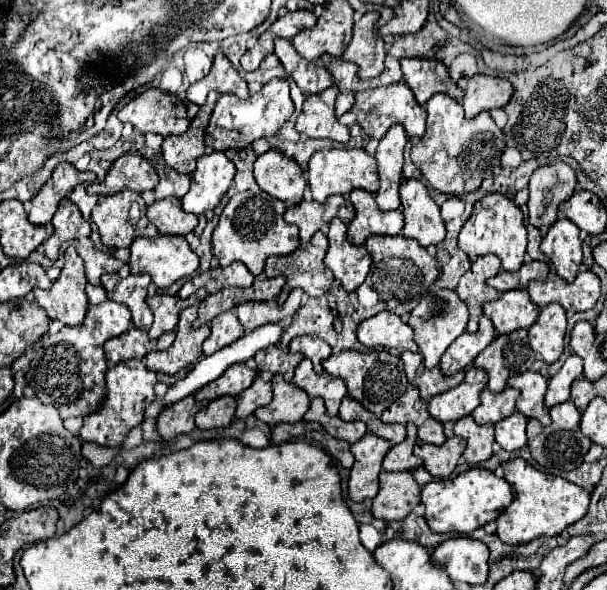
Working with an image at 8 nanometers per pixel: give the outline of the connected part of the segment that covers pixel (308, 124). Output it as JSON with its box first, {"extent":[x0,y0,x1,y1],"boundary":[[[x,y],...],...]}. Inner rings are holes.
{"extent":[297,85,350,143],"boundary":[[[331,85],[323,93],[309,95],[303,103],[303,111],[297,117],[297,131],[307,137],[327,137],[337,143],[349,141],[350,130],[348,126],[340,124],[333,113],[335,99],[339,89]]]}

